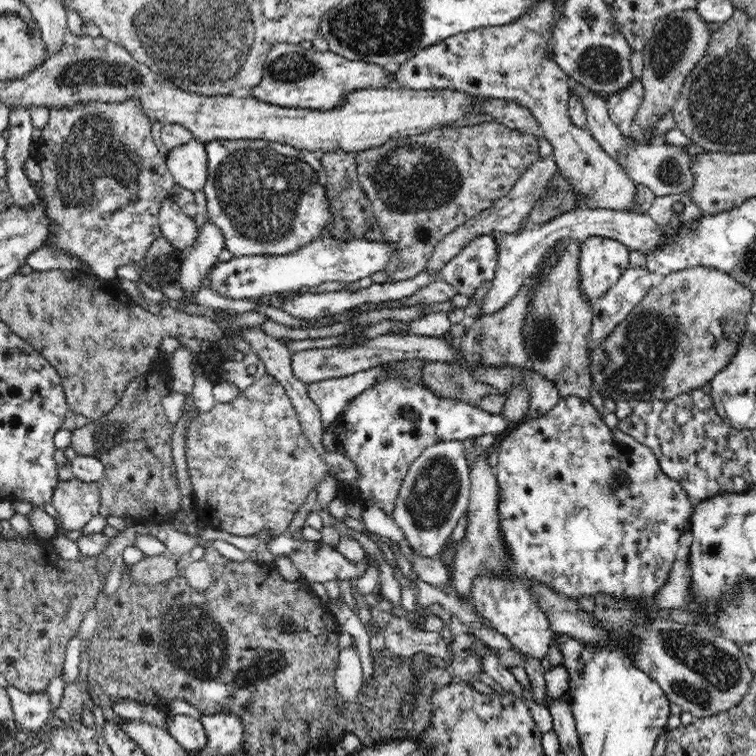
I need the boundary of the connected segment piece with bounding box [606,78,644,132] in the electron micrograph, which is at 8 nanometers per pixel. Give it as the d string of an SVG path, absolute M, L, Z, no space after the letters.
M636 78L625 90L606 97L610 118L622 132L628 132L635 114L644 100L644 85Z

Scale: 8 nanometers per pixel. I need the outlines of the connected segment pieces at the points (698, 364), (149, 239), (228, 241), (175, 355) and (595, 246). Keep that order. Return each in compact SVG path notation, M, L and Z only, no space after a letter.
M692 267L686 270L679 270L678 272L671 272L665 275L664 279L658 286L653 286L644 295L644 298L630 311L630 314L623 318L613 329L609 332L608 338L598 346L589 351L589 366L592 368L593 377L591 378L592 387L605 398L614 400L625 400L626 402L640 402L649 401L653 399L662 400L664 402L676 398L678 394L684 394L688 390L700 389L707 382L715 377L730 361L734 358L738 347L744 340L747 328L746 315L751 312L753 301L753 292L744 286L737 279L732 278L726 271L710 268L710 267Z
M130 98L126 102L118 102L118 104L110 104L106 102L88 102L88 104L76 104L72 108L54 108L50 110L48 124L40 130L39 143L32 153L32 157L38 163L42 171L42 198L46 203L46 217L51 224L49 230L49 239L47 246L50 248L58 248L64 252L73 254L76 258L84 261L91 268L91 271L98 278L114 279L116 276L116 268L126 266L126 264L134 264L145 257L146 251L154 240L158 240L162 236L159 227L159 213L165 199L171 197L175 180L172 173L167 167L166 161L160 156L160 152L154 144L152 137L152 122L145 114L141 103L135 98Z
M215 139L212 142L206 142L204 149L207 154L208 174L203 191L204 194L206 194L208 202L209 218L210 221L223 232L225 248L227 248L233 256L283 255L296 252L302 245L308 244L314 239L329 236L329 226L332 224L331 218L334 213L330 211L330 203L328 203L330 199L326 199L326 171L319 159L320 154L318 152L312 150L298 150L289 145L261 139Z
M180 347L173 352L168 361L171 390L174 393L192 394L195 376L193 375L192 349Z
M592 236L579 243L579 286L592 302L606 294L630 265L629 248L603 236Z

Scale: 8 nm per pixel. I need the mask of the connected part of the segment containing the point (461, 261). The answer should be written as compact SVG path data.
M491 234L476 235L441 268L442 280L452 285L458 294L472 297L482 282L491 281L495 277L498 255L496 241Z

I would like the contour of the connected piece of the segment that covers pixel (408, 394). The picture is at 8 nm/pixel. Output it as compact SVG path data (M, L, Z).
M399 376L378 381L348 402L348 406L343 410L334 426L336 444L340 447L342 454L348 456L361 474L361 477L353 484L344 481L342 496L346 502L358 498L361 504L365 504L365 500L372 497L384 512L392 515L395 498L398 496L409 466L422 454L424 449L438 442L453 440L464 442L468 438L481 437L484 434L495 434L500 437L502 433L505 434L511 429L511 424L508 424L508 420L502 414L490 414L490 412L482 410L480 406L461 400L438 398L422 382L410 382L407 378L399 378Z

